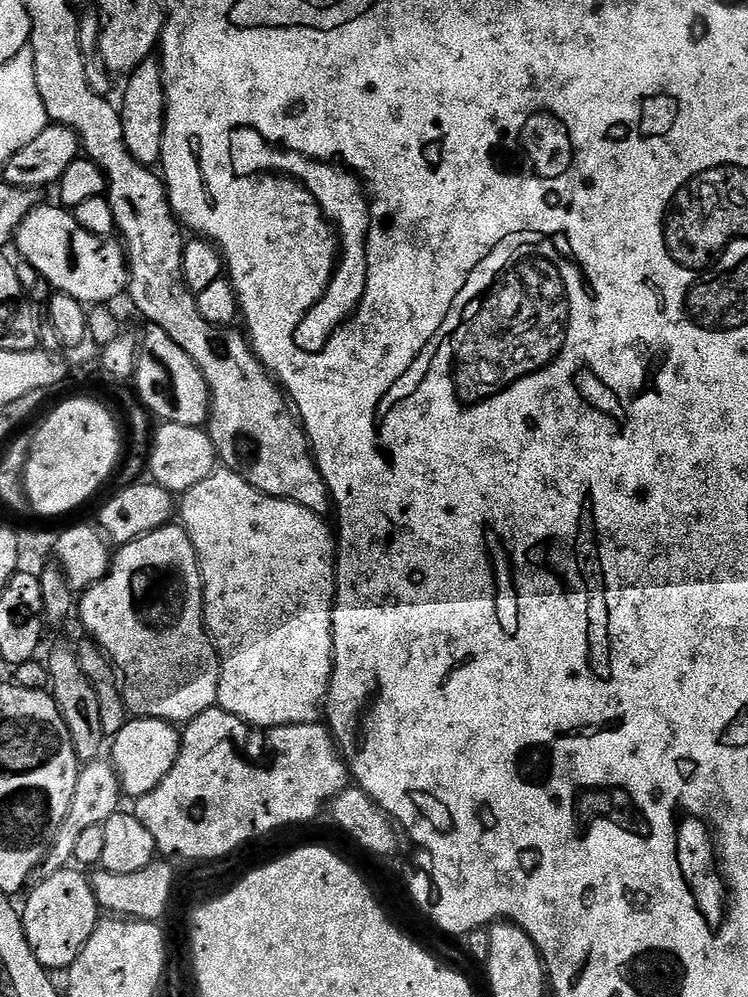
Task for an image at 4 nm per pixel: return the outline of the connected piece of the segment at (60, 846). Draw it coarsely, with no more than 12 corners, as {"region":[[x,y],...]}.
{"region":[[111,759],[89,760],[44,856],[52,876],[75,861],[87,828],[121,807]]}

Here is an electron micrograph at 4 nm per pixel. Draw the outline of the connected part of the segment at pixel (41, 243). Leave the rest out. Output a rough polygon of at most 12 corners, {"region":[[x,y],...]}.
{"region":[[37,206],[14,248],[52,290],[85,306],[128,291],[119,239]]}

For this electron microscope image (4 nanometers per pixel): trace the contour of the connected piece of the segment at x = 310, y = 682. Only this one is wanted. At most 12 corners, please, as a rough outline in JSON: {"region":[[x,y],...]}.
{"region":[[217,470],[178,500],[216,703],[314,724],[328,520]]}

